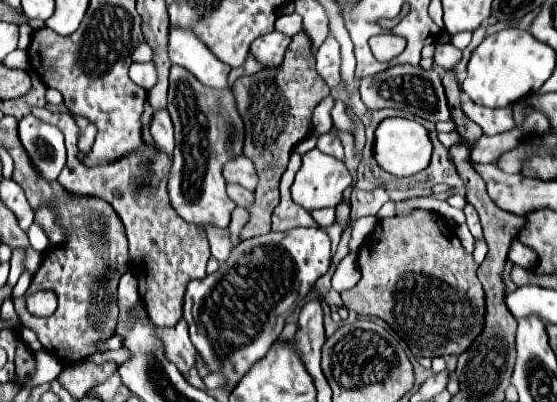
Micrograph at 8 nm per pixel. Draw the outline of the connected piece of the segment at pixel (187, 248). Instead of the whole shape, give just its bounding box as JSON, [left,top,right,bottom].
[32,108,210,326]

